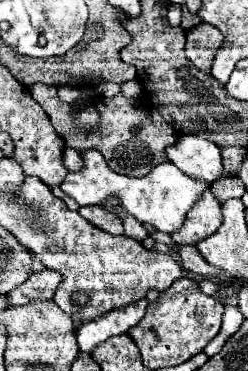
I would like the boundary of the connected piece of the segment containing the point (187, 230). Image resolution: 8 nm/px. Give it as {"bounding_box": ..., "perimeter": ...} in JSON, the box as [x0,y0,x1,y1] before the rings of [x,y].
{"bounding_box":[171,191,221,245],"perimeter":[[[207,191],[203,199],[197,201],[187,213],[187,221],[183,223],[183,227],[171,237],[181,245],[197,245],[201,239],[213,235],[219,229],[221,221],[221,203],[213,197],[211,191]]]}

